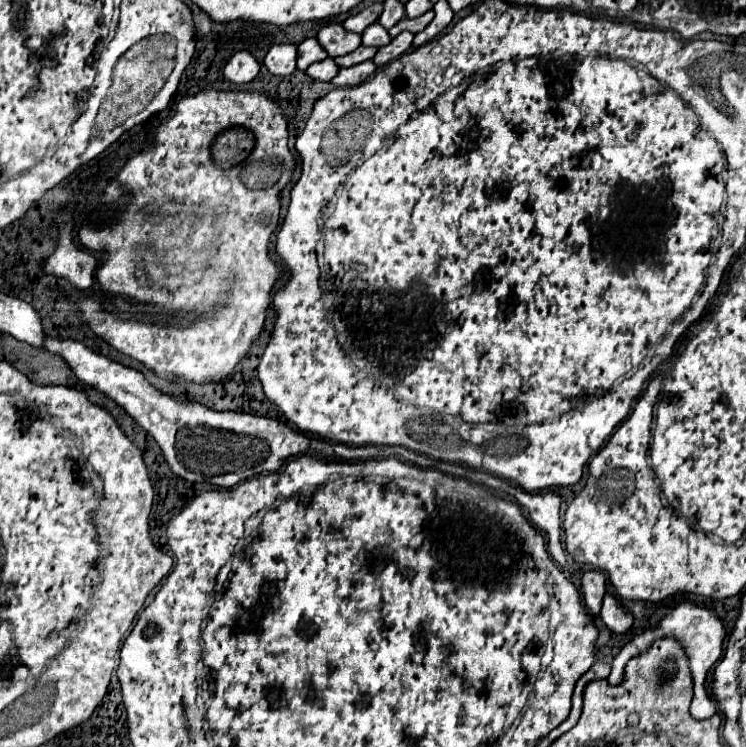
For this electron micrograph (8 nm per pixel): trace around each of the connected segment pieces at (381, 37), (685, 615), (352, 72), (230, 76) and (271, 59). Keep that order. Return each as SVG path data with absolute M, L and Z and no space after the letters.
M373 23L373 27L367 27L361 33L361 39L365 47L383 47L383 45L389 45L391 41L387 29L383 29L379 23Z
M681 603L679 607L675 607L669 615L665 615L659 625L655 629L649 629L645 631L643 635L635 637L631 643L627 643L619 655L615 657L613 661L613 669L611 669L611 675L609 675L609 683L611 685L619 685L623 681L623 673L625 673L625 665L629 663L629 659L645 653L655 641L659 639L665 639L665 637L673 637L675 641L679 641L683 645L683 651L687 655L687 661L689 661L689 669L691 669L691 677L693 677L693 701L691 701L691 715L695 719L707 719L711 715L717 713L717 705L713 703L713 699L707 695L707 685L705 685L705 677L709 673L709 669L715 665L715 661L719 659L721 655L721 649L723 649L723 639L725 639L725 627L723 623L707 609L701 609L693 603Z
M363 61L361 65L353 65L349 69L339 69L337 77L331 79L331 83L335 87L353 87L353 85L359 85L363 83L369 75L375 73L375 63L373 61Z
M249 51L235 53L223 69L223 77L231 83L237 83L237 85L253 81L257 77L257 73L259 73L259 63Z
M273 45L265 55L265 65L273 75L291 75L295 71L295 59L297 59L297 47L295 45Z

